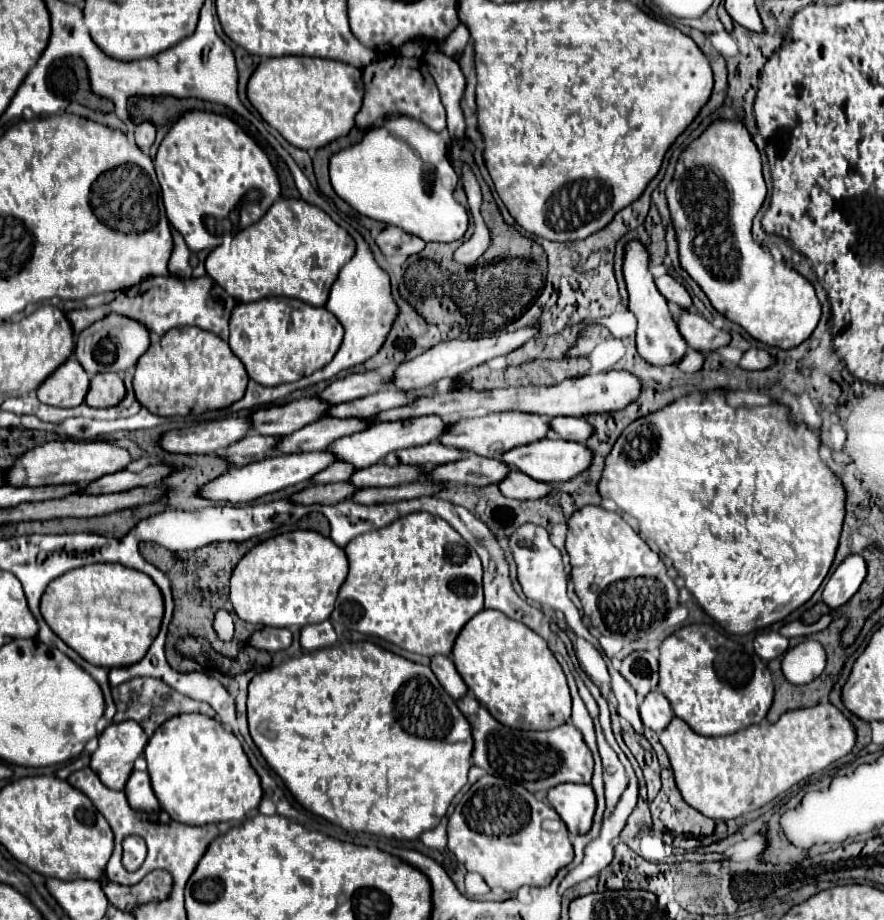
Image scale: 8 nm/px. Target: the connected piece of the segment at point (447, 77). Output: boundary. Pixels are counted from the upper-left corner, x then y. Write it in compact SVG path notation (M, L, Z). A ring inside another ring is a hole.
M430 49L426 53L426 61L428 61L428 69L440 89L442 103L446 107L450 137L462 139L466 125L464 125L464 115L460 111L460 99L462 99L466 81L460 71L460 65L456 63L456 59L450 59L434 49Z

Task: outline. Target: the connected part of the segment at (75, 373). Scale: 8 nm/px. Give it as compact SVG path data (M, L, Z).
M72 355L40 387L38 399L52 407L78 407L88 391L88 375Z

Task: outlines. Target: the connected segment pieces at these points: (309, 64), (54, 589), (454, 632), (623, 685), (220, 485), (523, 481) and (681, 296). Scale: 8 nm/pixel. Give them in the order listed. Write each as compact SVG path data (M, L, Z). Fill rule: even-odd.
M318 57L264 59L248 81L246 95L262 119L272 125L290 145L318 149L348 135L360 111L360 71L352 65Z
M96 563L56 577L42 595L40 611L68 647L92 665L112 669L132 665L146 655L160 631L164 601L148 575L118 563Z
M412 513L396 523L364 533L352 539L344 553L348 557L348 577L340 587L336 607L330 619L344 623L352 631L386 639L406 651L420 655L450 655L460 629L484 609L482 563L476 551L452 531L452 527L434 515Z
M606 659L608 663L608 669L610 669L610 675L612 675L612 687L614 687L614 695L618 699L618 713L620 717L628 719L632 723L632 727L636 729L636 723L642 725L640 721L640 713L638 713L638 699L636 699L636 693L632 691L632 687L628 685L628 681L612 667L612 663Z
M316 451L316 453L292 453L292 455L276 455L276 457L268 457L262 461L254 461L250 465L244 467L236 467L236 469L228 469L226 473L218 475L216 479L212 479L210 483L202 485L198 491L198 497L202 499L210 499L210 501L226 501L226 503L248 503L248 501L256 501L268 493L286 489L290 485L296 485L300 481L308 481L310 477L314 477L316 473L320 473L324 467L332 465L334 457L328 451Z
M512 471L508 479L498 483L498 487L506 497L512 497L512 499L540 499L540 495L548 495L550 491L546 483L540 483L524 475L522 471Z
M662 275L662 277L656 279L656 285L658 285L660 293L662 293L670 303L674 303L674 305L678 305L678 307L688 307L688 309L692 309L692 299L690 299L688 291L686 291L674 277Z

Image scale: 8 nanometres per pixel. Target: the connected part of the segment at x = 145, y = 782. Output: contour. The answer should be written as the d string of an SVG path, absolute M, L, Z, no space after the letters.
M134 771L126 783L126 797L138 811L156 811L156 795L150 787L150 777L146 771Z

